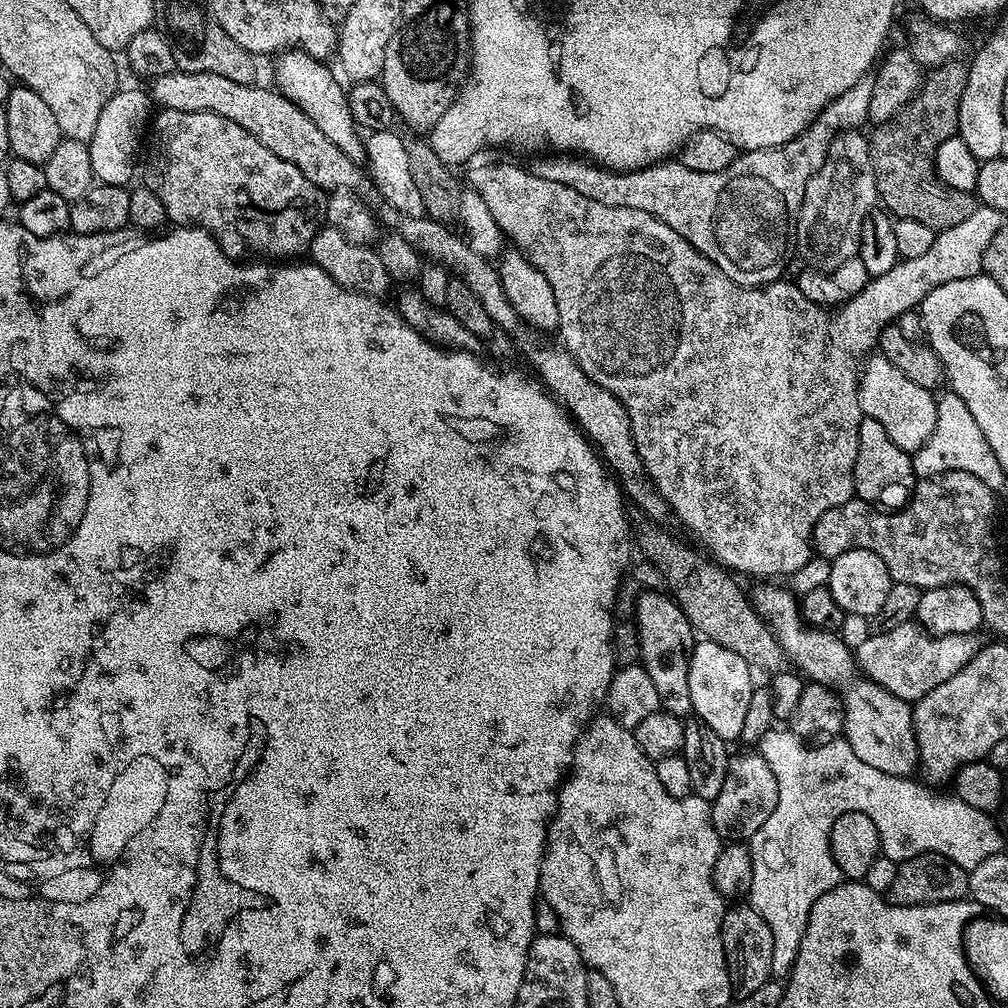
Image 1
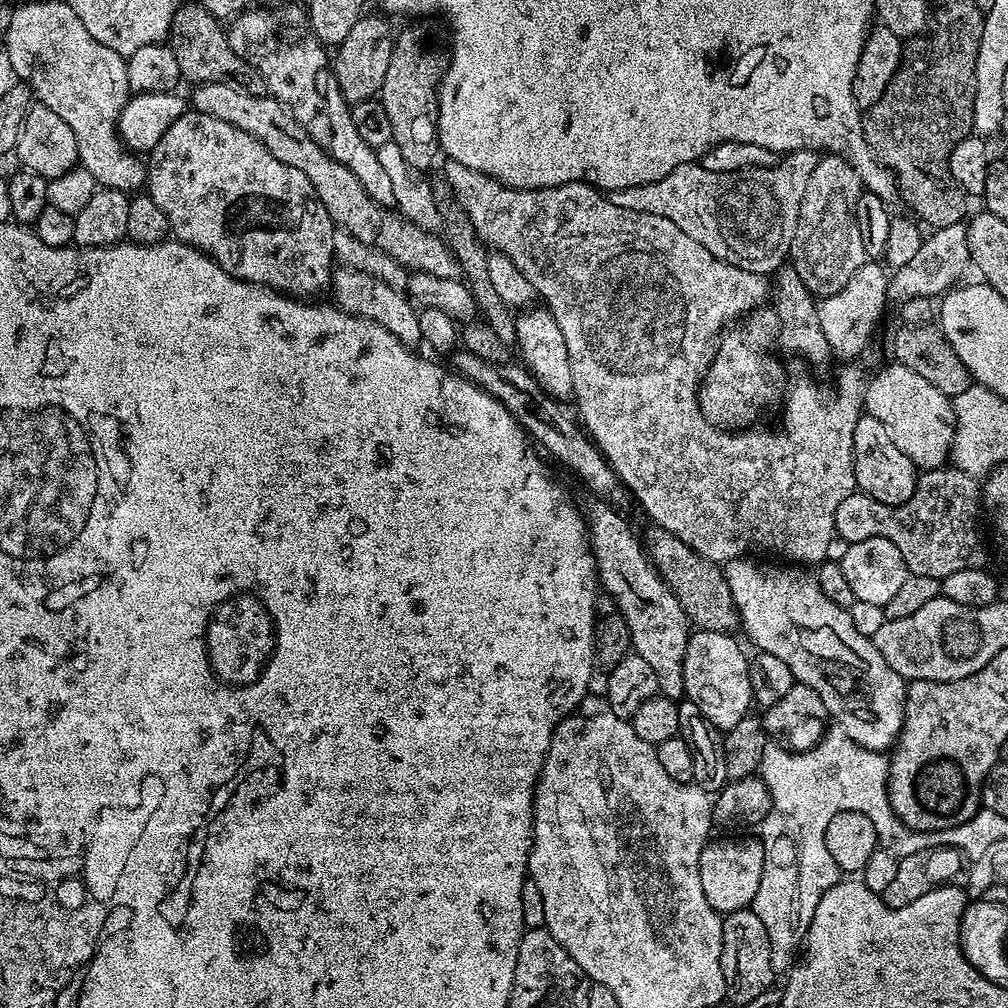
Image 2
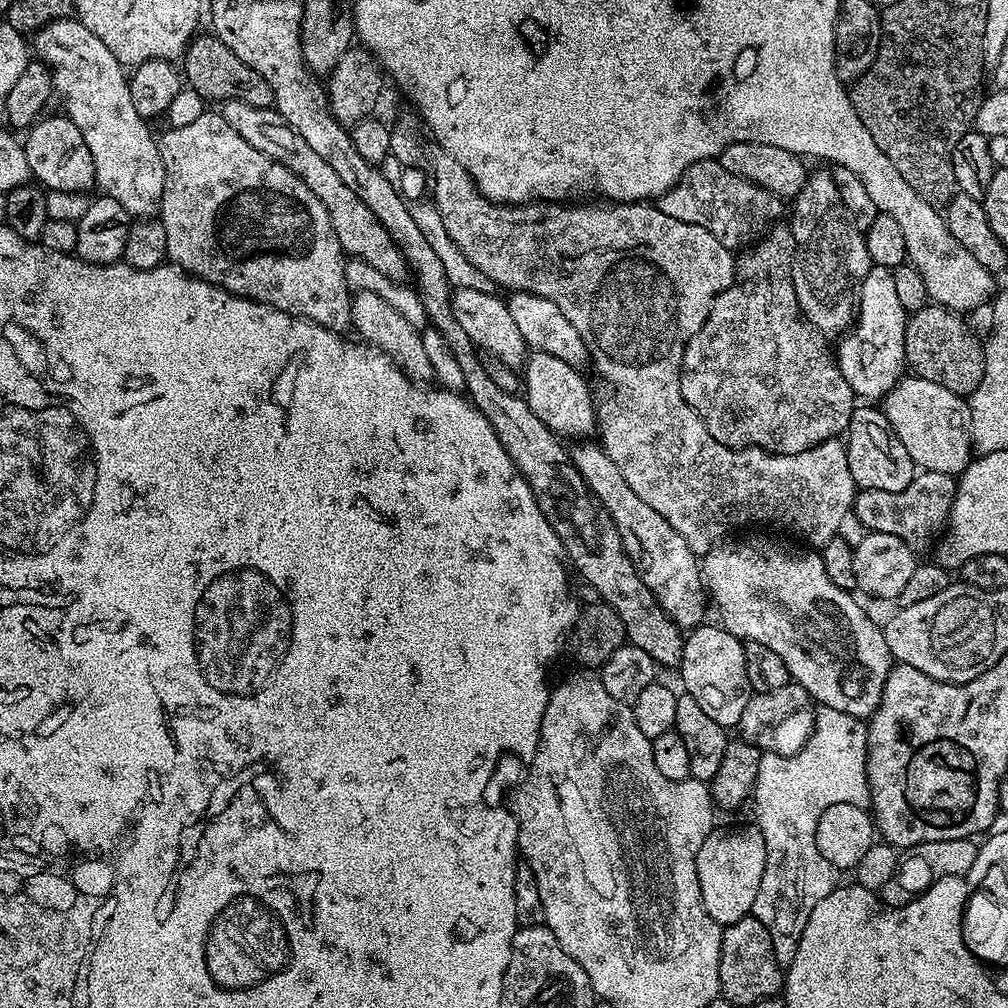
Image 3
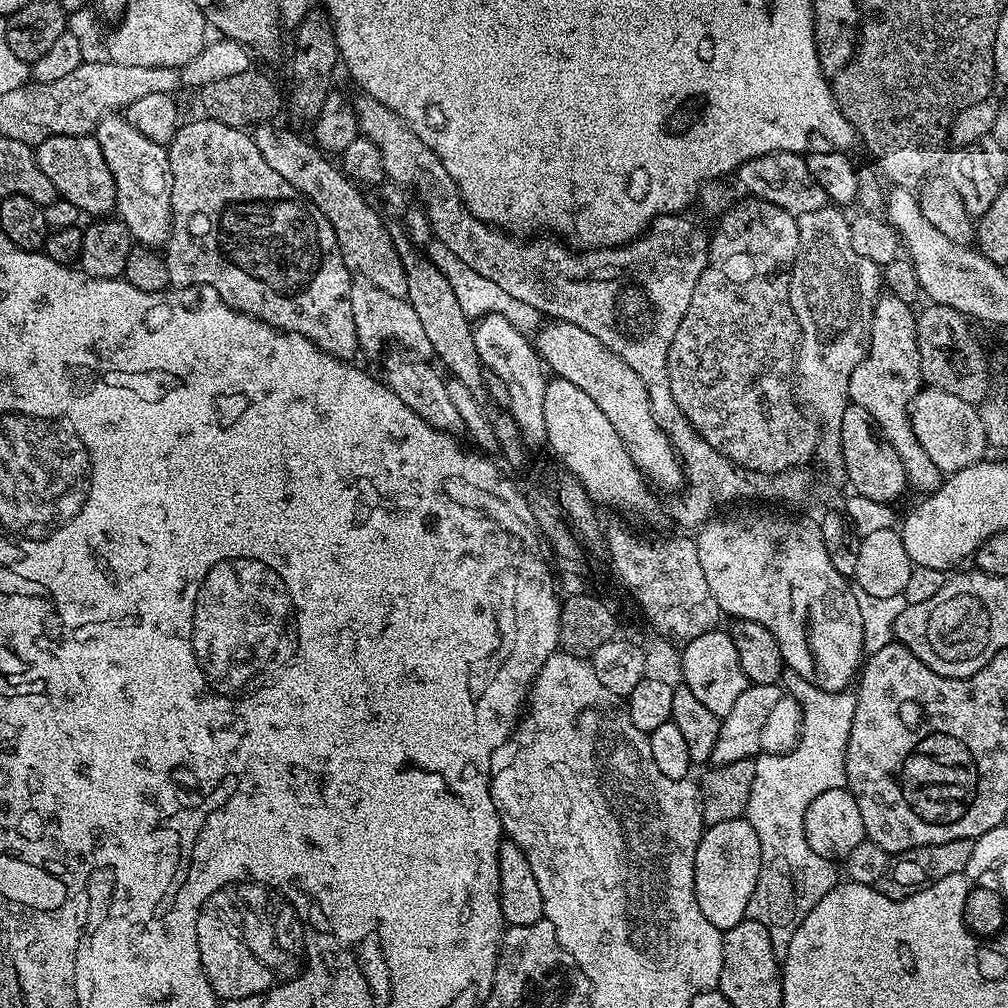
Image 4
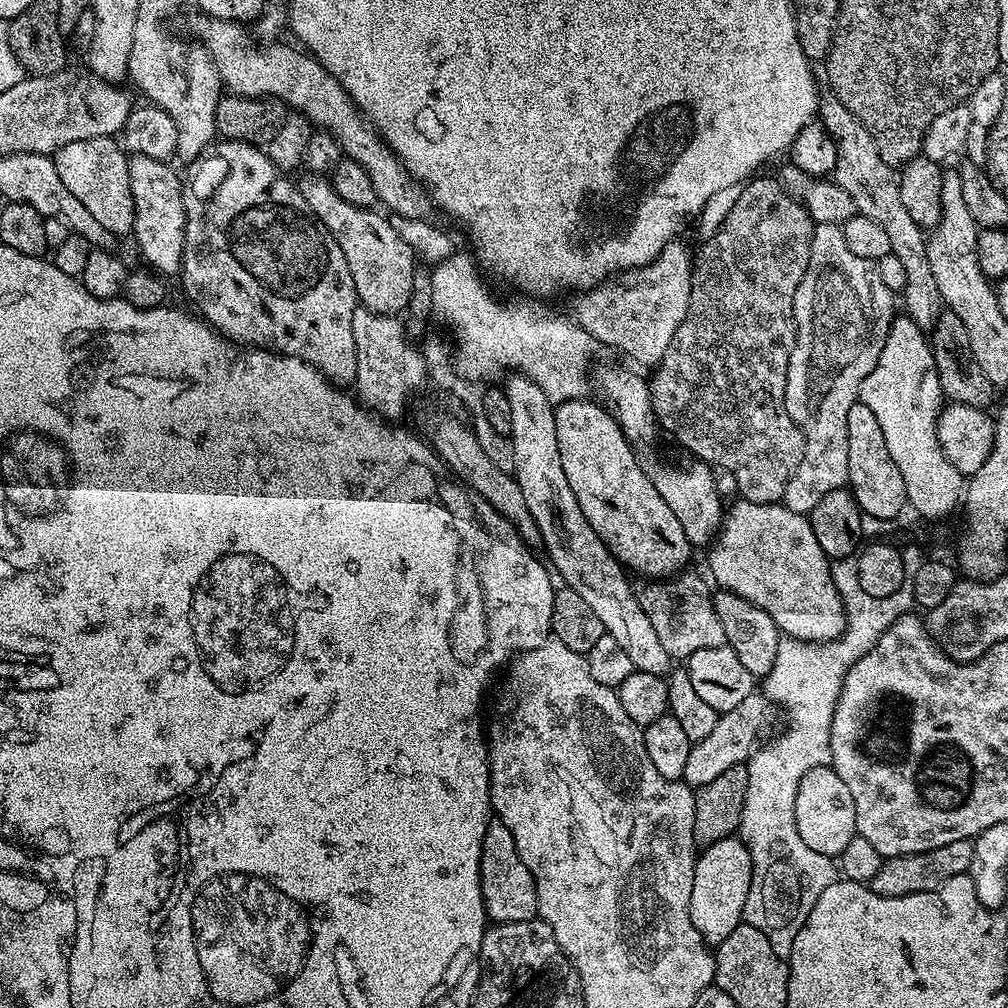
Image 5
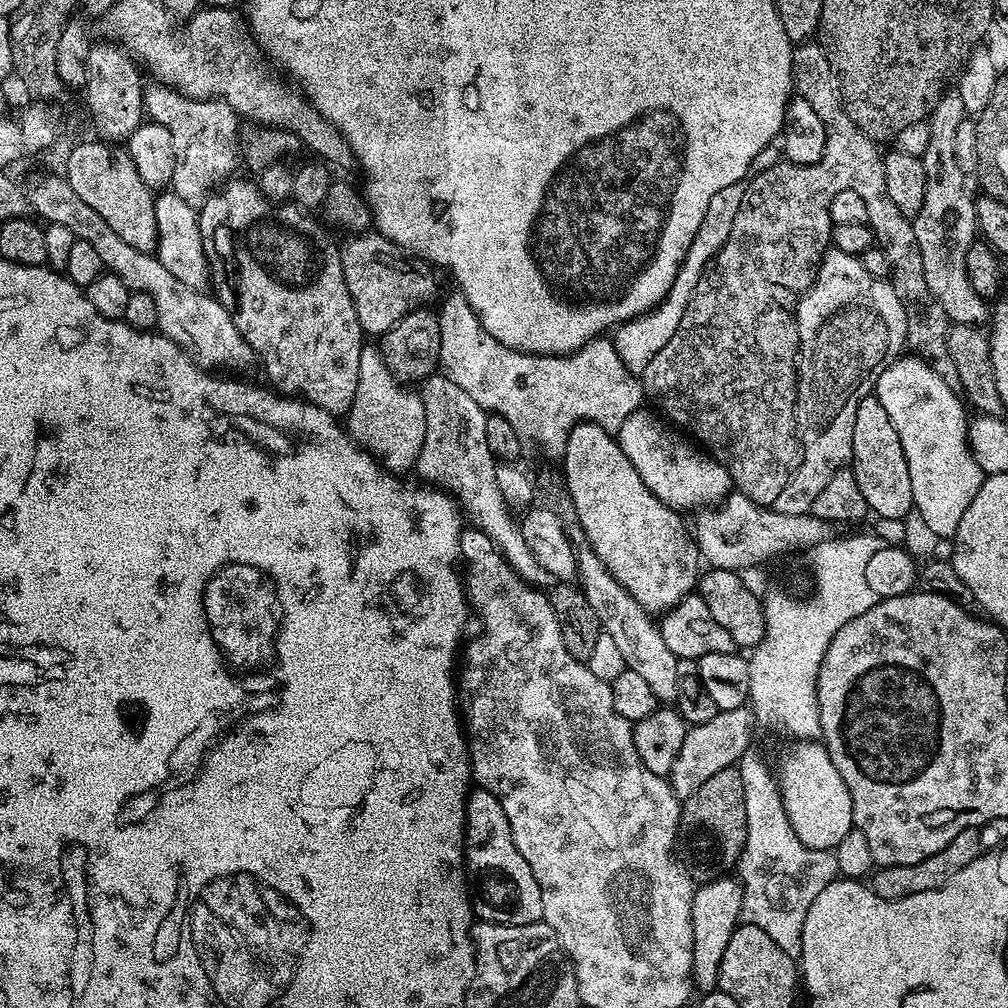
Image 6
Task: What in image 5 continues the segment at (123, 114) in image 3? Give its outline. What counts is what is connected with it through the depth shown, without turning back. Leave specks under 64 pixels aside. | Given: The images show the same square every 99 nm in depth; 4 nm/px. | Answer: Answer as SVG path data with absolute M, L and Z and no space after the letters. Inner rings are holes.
M133 155L128 162L130 190L134 194L136 221L132 227L136 244L148 259L147 267L157 273L179 273L184 253L184 186L182 176L172 169L171 163L145 156Z

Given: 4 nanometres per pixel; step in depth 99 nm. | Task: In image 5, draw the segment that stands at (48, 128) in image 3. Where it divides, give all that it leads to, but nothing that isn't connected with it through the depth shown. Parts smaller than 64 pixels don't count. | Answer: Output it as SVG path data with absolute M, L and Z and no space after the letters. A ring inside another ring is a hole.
M103 136L102 138L82 138L82 142L70 142L54 153L58 178L66 185L66 190L90 210L90 215L106 230L118 238L124 238L132 232L136 221L134 194L130 190L129 153L122 147L119 139Z

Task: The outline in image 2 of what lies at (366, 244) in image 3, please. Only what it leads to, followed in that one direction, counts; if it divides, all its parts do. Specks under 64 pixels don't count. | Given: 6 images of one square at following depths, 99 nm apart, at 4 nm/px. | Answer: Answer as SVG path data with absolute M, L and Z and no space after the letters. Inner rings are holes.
M231 82L198 84L191 90L190 104L195 111L210 114L210 118L222 118L222 122L230 122L230 126L246 130L246 134L258 138L262 146L278 158L278 162L286 162L286 166L302 170L302 174L310 178L322 206L326 206L326 214L330 214L333 225L354 234L358 242L381 248L407 270L429 272L451 280L461 279L459 260L445 243L443 235L414 226L414 222L391 208L381 208L370 194L366 194L366 190L362 190L362 182L358 182L342 162L330 158L330 154L326 154L326 150L322 150L322 146L302 130L302 126L298 126L296 119L273 96L255 96Z

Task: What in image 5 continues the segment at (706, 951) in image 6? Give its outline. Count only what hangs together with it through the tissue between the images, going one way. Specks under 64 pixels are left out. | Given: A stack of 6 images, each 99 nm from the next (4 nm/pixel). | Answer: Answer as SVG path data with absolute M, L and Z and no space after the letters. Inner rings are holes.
M739 837L720 839L697 855L690 898L690 918L695 929L709 945L720 944L743 921L751 881L752 859L748 845Z

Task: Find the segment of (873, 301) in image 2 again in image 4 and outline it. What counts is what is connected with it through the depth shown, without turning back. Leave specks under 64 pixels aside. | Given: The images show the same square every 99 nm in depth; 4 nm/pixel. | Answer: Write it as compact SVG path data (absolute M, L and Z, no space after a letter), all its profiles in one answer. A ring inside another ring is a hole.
M885 291L874 306L872 319L872 341L864 360L854 370L848 387L848 399L853 404L862 406L866 414L872 416L885 442L894 446L894 454L902 458L902 470L906 470L909 485L917 488L920 494L931 494L940 487L942 473L926 455L926 450L918 444L912 429L910 409L912 399L920 393L922 377L920 375L920 355L916 337L916 312L913 305L894 298L894 294Z

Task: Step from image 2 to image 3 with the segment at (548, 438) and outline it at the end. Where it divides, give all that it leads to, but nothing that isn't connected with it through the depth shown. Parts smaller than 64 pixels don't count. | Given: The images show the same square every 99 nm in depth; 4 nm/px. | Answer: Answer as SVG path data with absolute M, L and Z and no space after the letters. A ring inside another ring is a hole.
M576 442L571 445L570 459L572 465L582 474L588 488L606 506L610 518L614 518L614 526L618 526L618 538L622 538L622 546L626 546L626 554L630 562L634 562L634 570L638 570L638 578L646 582L646 586L658 598L658 606L666 610L676 625L682 630L699 628L705 623L704 611L710 608L710 600L706 595L706 585L702 575L702 564L697 553L686 546L686 538L653 510L647 502L642 502L634 490L622 478L622 470L610 462L603 447L599 443Z

